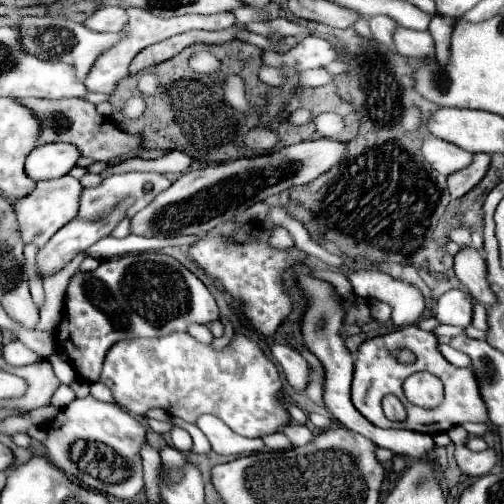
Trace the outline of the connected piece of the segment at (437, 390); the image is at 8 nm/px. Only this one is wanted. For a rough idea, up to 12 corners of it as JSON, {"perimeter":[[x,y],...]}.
{"perimeter":[[429,372],[411,374],[405,396],[423,408],[444,399],[444,386]]}

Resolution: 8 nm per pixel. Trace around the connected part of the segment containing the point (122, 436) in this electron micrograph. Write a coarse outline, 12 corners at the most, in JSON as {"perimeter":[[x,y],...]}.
{"perimeter":[[73,400],[47,458],[119,500],[143,490],[145,428],[115,402]]}

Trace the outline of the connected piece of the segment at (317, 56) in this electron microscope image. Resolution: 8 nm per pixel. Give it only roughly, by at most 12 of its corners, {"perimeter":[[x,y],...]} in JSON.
{"perimeter":[[319,36],[299,40],[287,54],[263,50],[263,64],[299,72],[323,68],[337,50]]}

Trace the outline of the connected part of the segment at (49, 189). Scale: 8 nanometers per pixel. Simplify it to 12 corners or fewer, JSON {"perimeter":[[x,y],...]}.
{"perimeter":[[65,174],[13,200],[23,242],[41,248],[77,216],[81,188]]}

